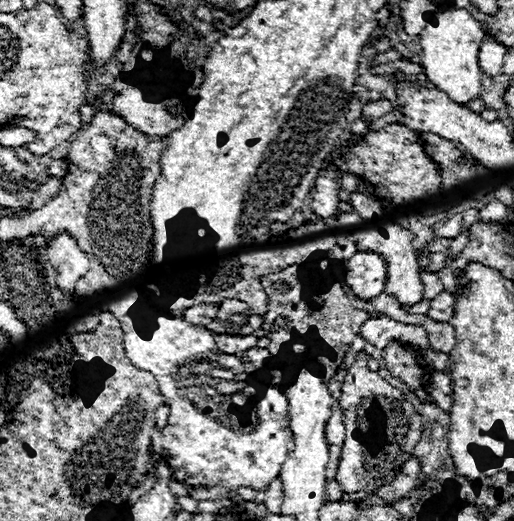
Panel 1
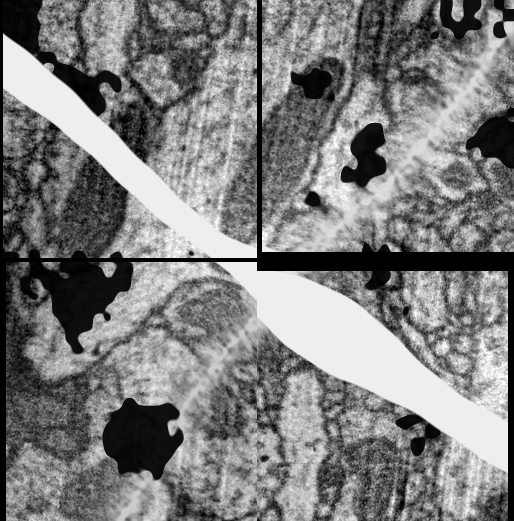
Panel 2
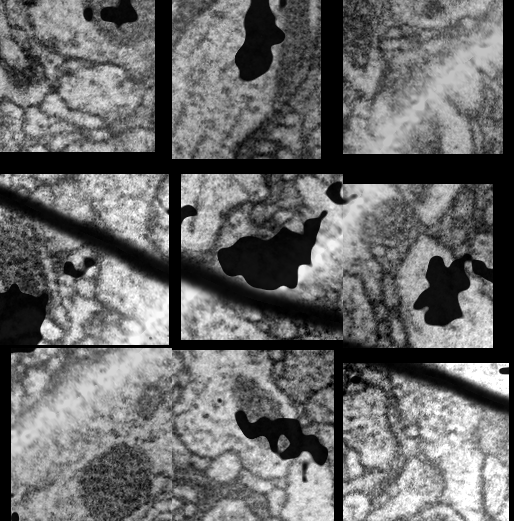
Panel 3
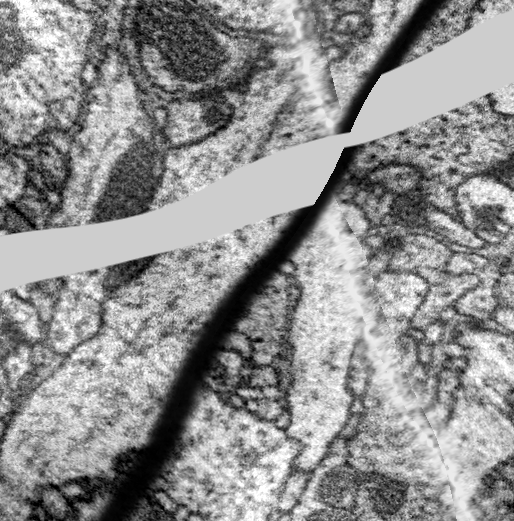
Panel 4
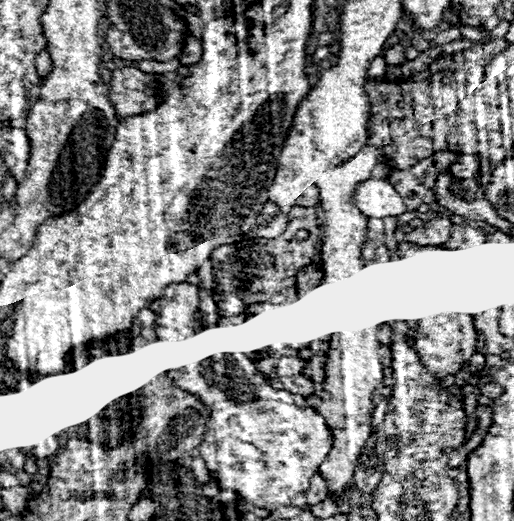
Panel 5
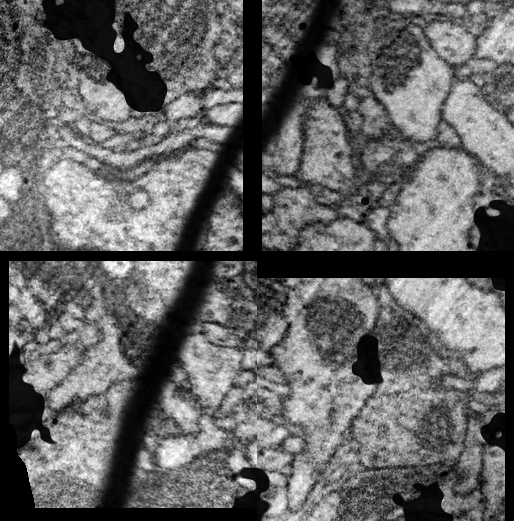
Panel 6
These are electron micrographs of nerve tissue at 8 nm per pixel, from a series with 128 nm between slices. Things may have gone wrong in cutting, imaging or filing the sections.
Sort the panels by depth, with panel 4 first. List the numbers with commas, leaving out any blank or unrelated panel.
4, 5, 2, 1, 3, 6

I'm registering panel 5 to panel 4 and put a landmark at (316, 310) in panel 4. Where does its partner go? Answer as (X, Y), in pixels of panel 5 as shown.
(335, 248)

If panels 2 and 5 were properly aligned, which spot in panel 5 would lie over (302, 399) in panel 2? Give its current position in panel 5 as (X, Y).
(348, 382)

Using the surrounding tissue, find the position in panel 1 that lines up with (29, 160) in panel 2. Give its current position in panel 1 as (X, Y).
(46, 163)

